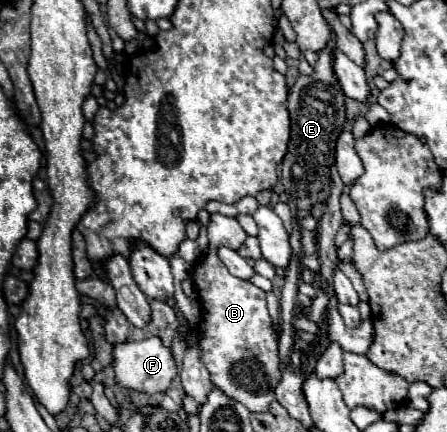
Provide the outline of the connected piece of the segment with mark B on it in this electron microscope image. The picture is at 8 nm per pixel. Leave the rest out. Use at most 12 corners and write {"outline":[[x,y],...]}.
{"outline":[[213,213],[193,271],[201,361],[265,413],[281,381],[267,293],[217,255],[247,239]]}

